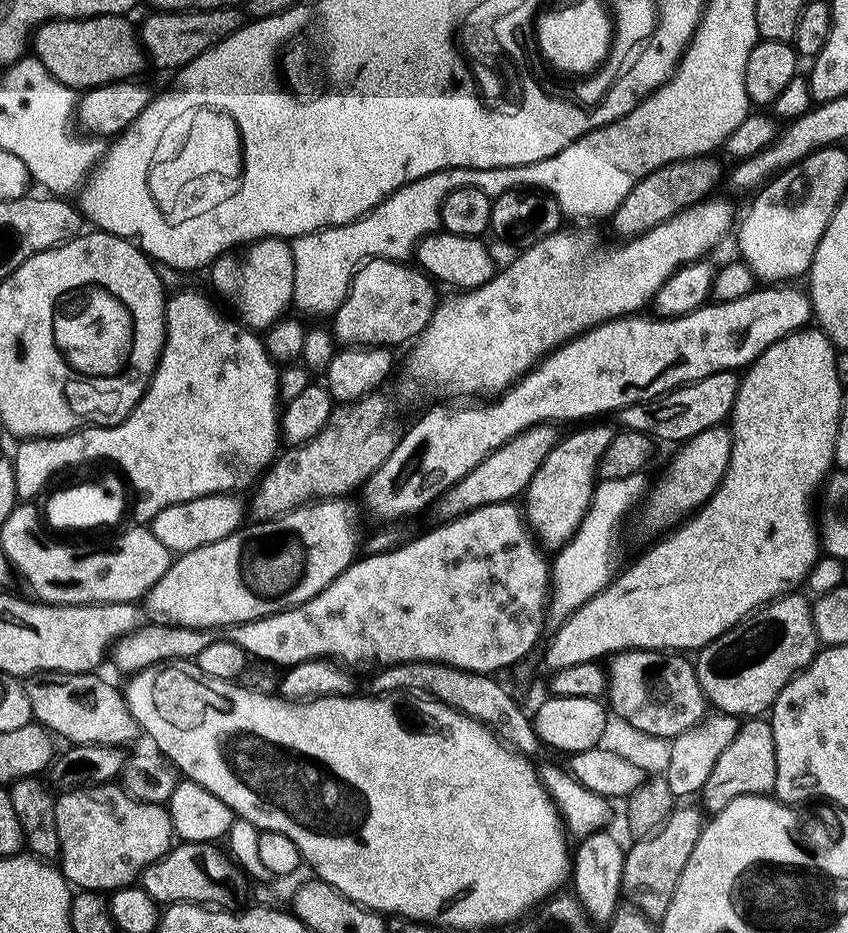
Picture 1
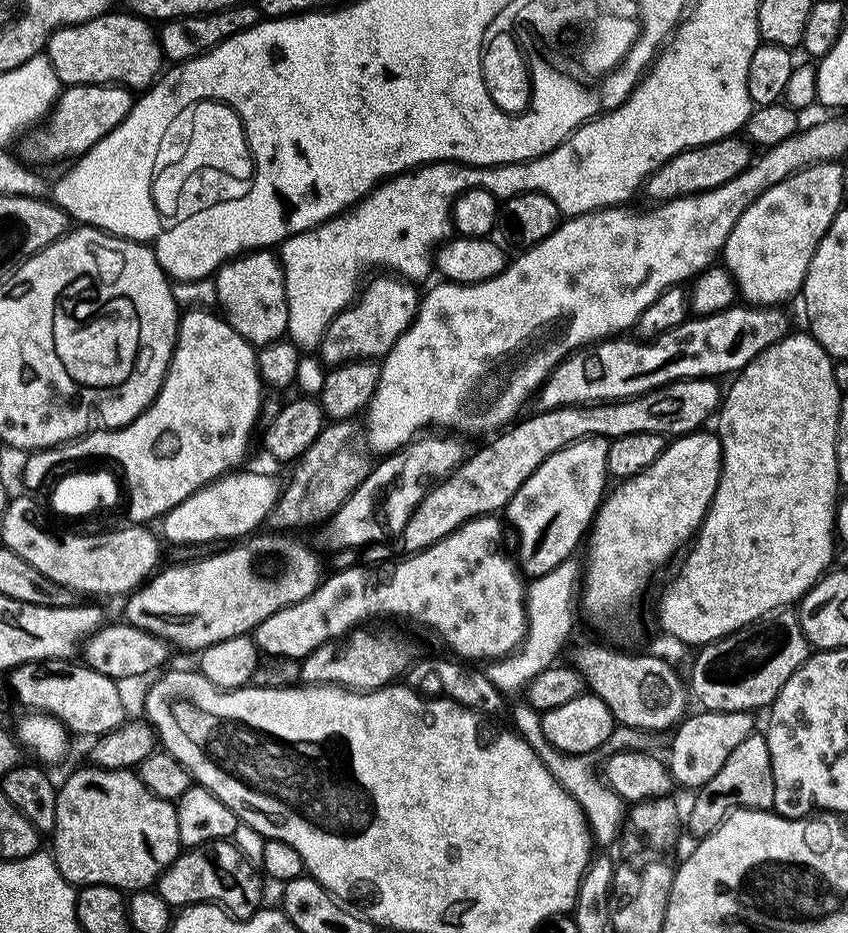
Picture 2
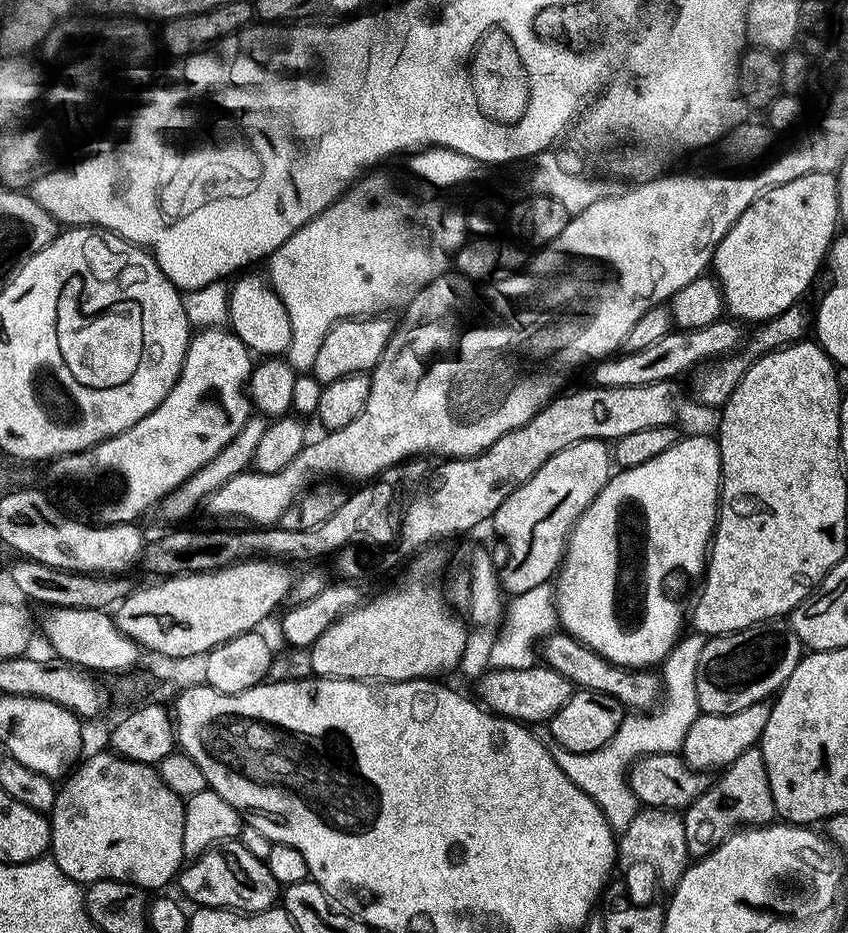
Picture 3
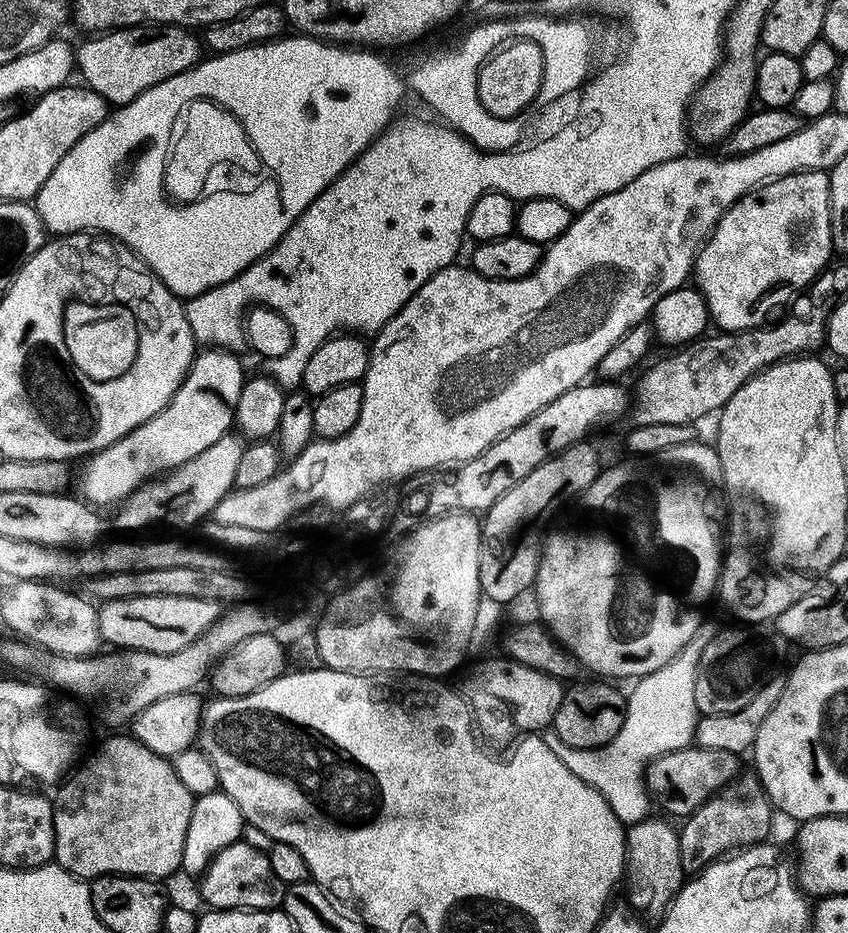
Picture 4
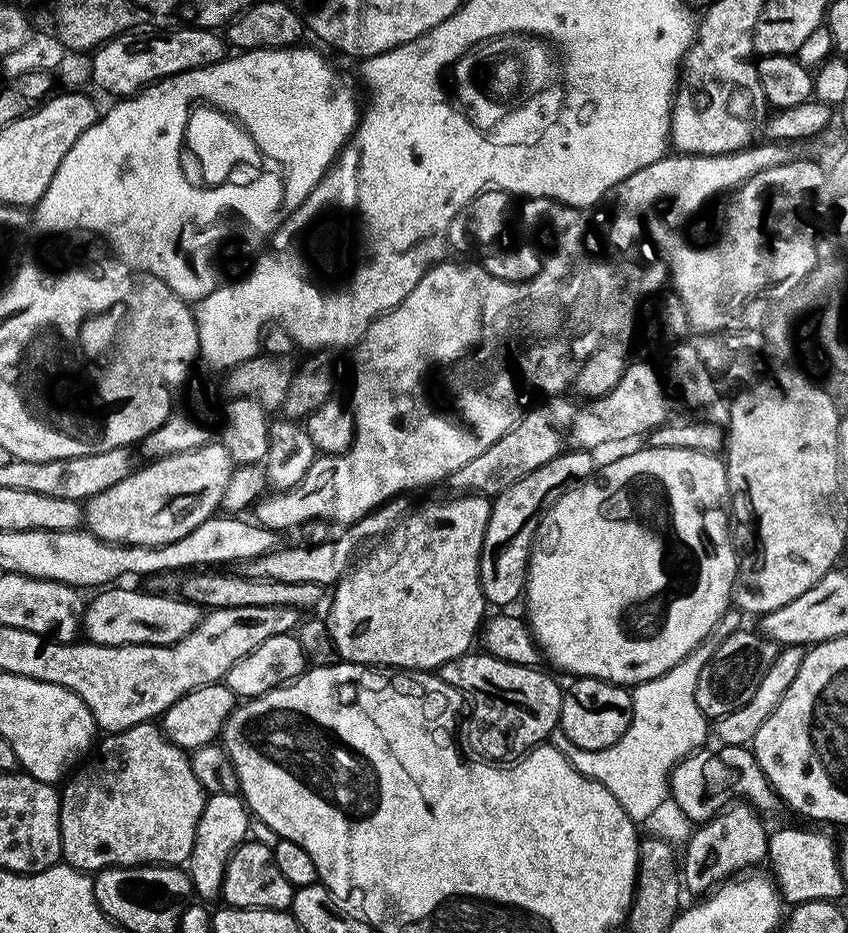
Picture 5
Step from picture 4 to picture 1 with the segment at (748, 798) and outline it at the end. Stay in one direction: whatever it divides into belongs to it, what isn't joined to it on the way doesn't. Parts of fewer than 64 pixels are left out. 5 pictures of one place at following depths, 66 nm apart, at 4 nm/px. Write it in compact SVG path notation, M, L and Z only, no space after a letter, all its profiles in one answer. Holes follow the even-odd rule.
M750 718L740 725L734 741L726 746L714 764L700 791L701 807L709 813L721 812L736 797L769 795L775 791L777 758L771 723L764 718Z

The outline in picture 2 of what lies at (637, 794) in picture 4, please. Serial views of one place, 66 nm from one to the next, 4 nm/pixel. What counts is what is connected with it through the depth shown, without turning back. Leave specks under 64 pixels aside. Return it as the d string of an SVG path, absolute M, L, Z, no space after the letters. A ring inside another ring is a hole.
M526 702L516 705L512 710L512 726L519 733L524 741L535 750L543 764L551 772L551 776L556 781L560 776L564 776L564 780L568 780L568 784L572 784L572 791L569 796L572 796L580 803L580 807L584 809L585 816L590 818L590 827L595 843L612 844L616 840L616 835L622 832L622 825L626 820L626 802L614 792L610 790L610 786L604 783L599 775L596 776L590 769L584 765L583 759L566 755L563 760L560 760L560 751L546 738L542 731L541 713L533 706Z

